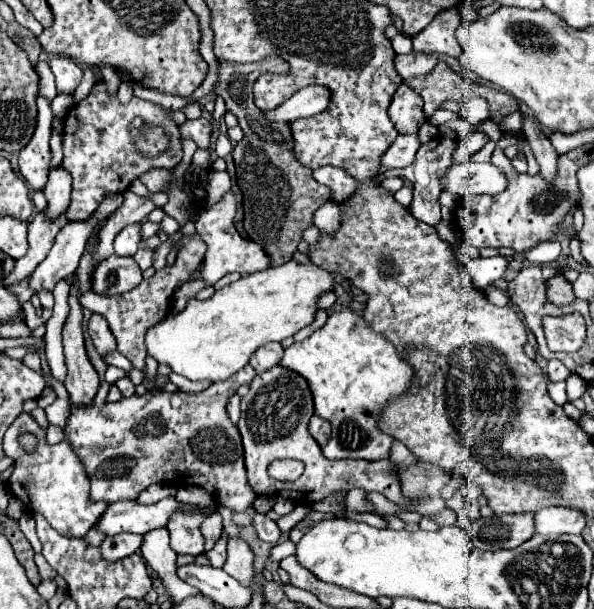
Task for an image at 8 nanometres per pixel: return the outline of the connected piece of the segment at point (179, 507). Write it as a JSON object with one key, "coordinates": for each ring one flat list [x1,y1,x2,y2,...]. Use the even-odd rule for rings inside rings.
{"coordinates":[[166,497,154,505,140,505,138,501,116,501,110,503,106,513,102,515,102,521,96,525,96,529,104,531,106,535,118,535,118,533,148,533,160,527,168,525,168,519,178,513,202,513,208,515,216,511,220,505,214,503,214,507,204,505,184,505,178,503,174,497]]}

